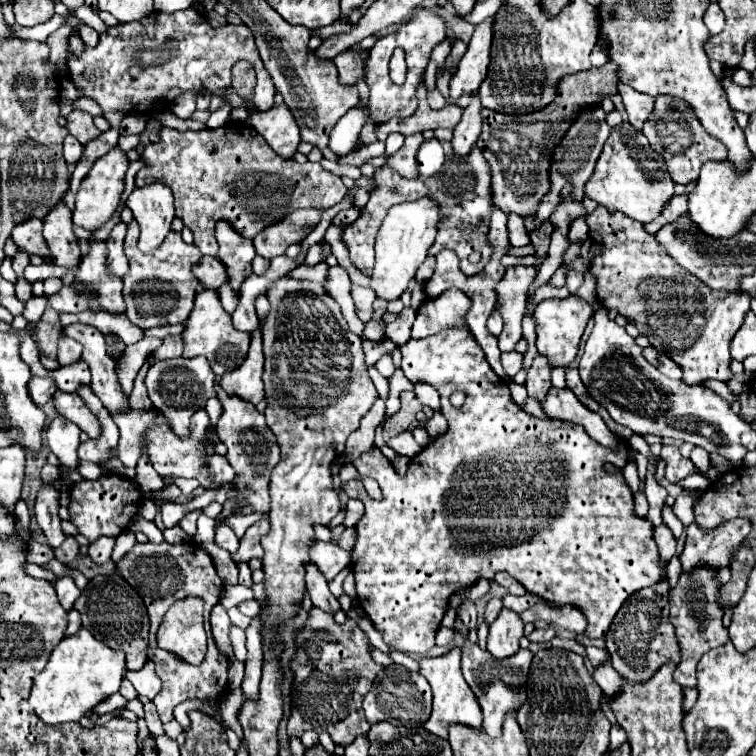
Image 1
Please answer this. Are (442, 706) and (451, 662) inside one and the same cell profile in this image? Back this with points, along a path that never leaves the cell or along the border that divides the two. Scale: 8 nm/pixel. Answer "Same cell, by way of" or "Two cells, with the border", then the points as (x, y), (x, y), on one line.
Same cell, by way of (444, 705)

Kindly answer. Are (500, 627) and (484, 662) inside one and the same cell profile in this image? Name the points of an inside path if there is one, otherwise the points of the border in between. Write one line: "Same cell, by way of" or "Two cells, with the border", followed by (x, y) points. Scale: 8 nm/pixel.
Two cells, with the border (487, 650), (495, 658), (503, 659), (508, 658), (513, 654), (516, 654), (520, 649)

